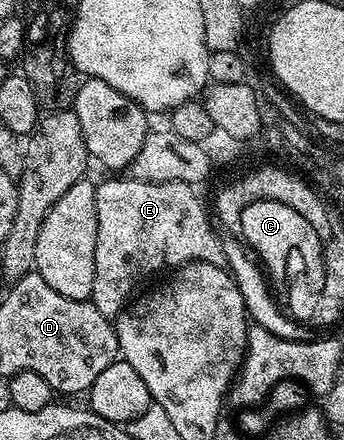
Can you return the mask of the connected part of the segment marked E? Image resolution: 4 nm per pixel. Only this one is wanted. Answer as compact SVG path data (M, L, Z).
M108 176L104 183L96 186L98 240L94 244L94 288L90 300L102 316L115 319L137 293L136 285L159 270L172 272L189 262L209 262L214 266L224 262L221 235L210 217L209 207L207 210L200 203L196 192L196 186L188 186L185 182L143 182L131 176Z

